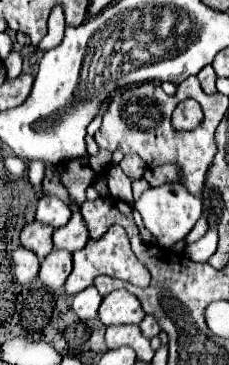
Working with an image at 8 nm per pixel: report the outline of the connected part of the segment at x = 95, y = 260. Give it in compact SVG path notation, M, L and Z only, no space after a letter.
M122 226L118 228L110 228L100 240L88 240L88 246L84 246L82 250L74 252L74 270L72 274L68 276L64 288L70 296L82 292L84 288L92 286L94 278L100 276L100 274L106 274L106 276L112 276L112 278L118 278L118 280L126 280L126 282L132 282L134 286L138 288L144 288L148 286L150 282L150 272L148 268L134 256L132 248L130 248L130 242L128 242L128 234Z

